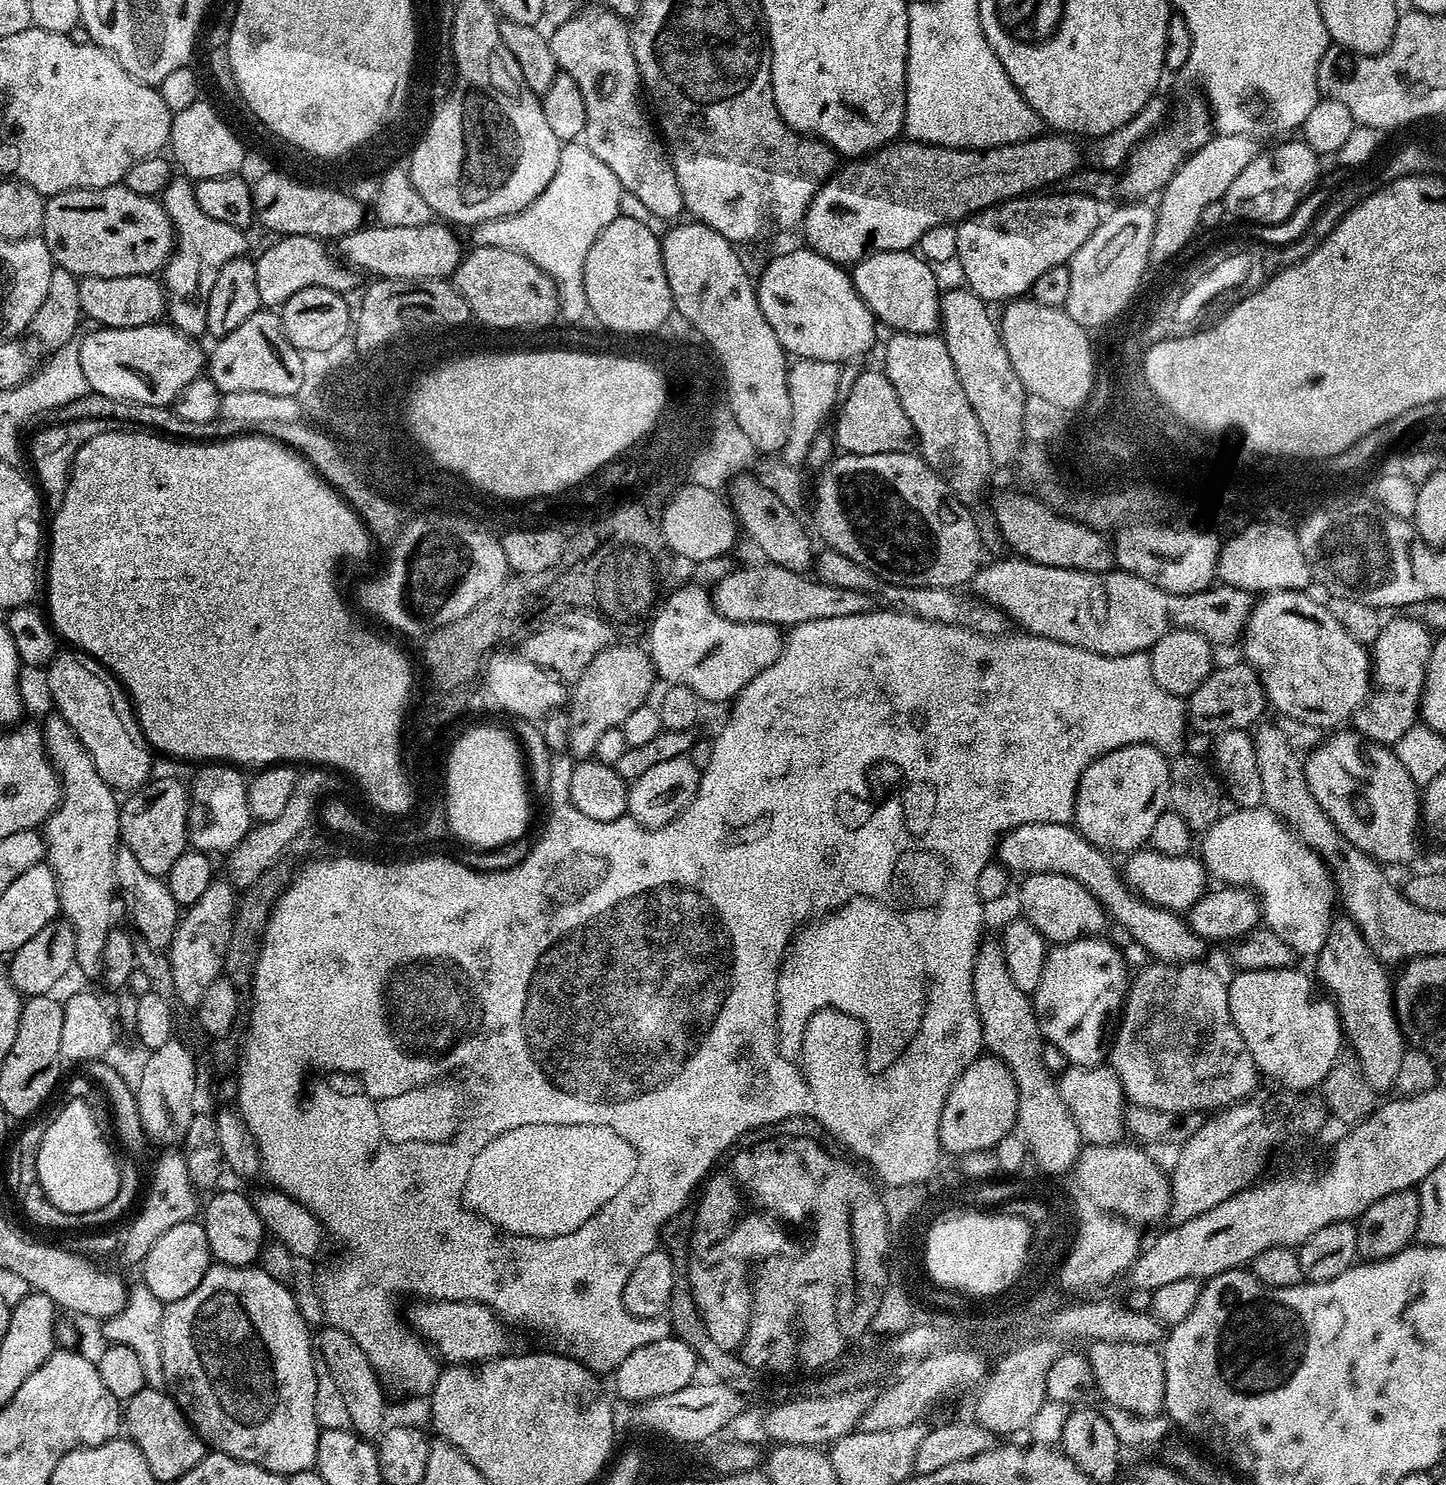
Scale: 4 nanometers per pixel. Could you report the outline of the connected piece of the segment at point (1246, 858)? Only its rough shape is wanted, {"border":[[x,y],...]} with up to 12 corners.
{"border":[[1267,808],[1203,833],[1205,873],[1255,893],[1293,953],[1322,950],[1327,864]]}

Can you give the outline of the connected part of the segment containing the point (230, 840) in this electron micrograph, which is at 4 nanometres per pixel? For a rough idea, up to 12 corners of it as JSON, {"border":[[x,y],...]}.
{"border":[[212,762],[190,788],[188,843],[228,853],[253,827],[241,769]]}

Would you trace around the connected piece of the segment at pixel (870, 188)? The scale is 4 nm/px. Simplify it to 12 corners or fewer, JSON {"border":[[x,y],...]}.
{"border":[[1064,134],[893,142],[837,167],[803,243],[841,266],[1067,181]]}

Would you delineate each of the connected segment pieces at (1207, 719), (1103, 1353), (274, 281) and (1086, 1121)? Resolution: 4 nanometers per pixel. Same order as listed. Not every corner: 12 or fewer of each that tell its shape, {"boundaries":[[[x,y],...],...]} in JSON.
{"boundaries":[[[1251,664],[1217,667],[1187,697],[1211,734],[1251,729],[1266,709]],[[1142,1344],[1091,1345],[1111,1407],[1164,1407],[1164,1361]],[[280,236],[255,257],[258,298],[283,306],[298,290],[341,294],[357,269],[312,236]],[[1069,1066],[1056,1089],[1085,1145],[1121,1143],[1111,1067]]]}

